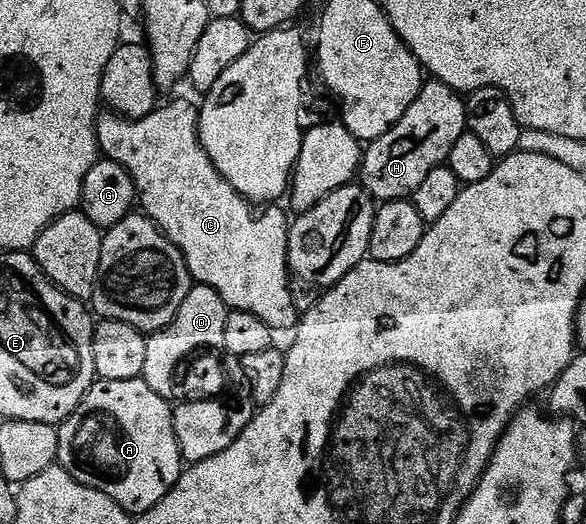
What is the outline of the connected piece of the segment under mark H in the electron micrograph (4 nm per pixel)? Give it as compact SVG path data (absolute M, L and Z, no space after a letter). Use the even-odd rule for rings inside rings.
M429 79L422 84L419 95L407 115L379 139L368 142L361 158L359 181L374 202L403 201L412 198L431 171L442 168L451 155L459 135L467 132L466 98L441 81Z

